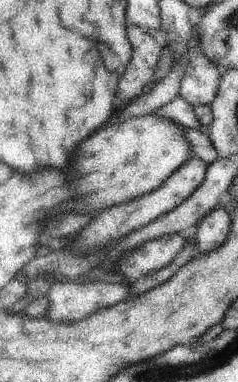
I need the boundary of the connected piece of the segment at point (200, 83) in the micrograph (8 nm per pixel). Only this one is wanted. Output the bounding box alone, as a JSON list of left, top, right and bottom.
[180,52,222,105]

